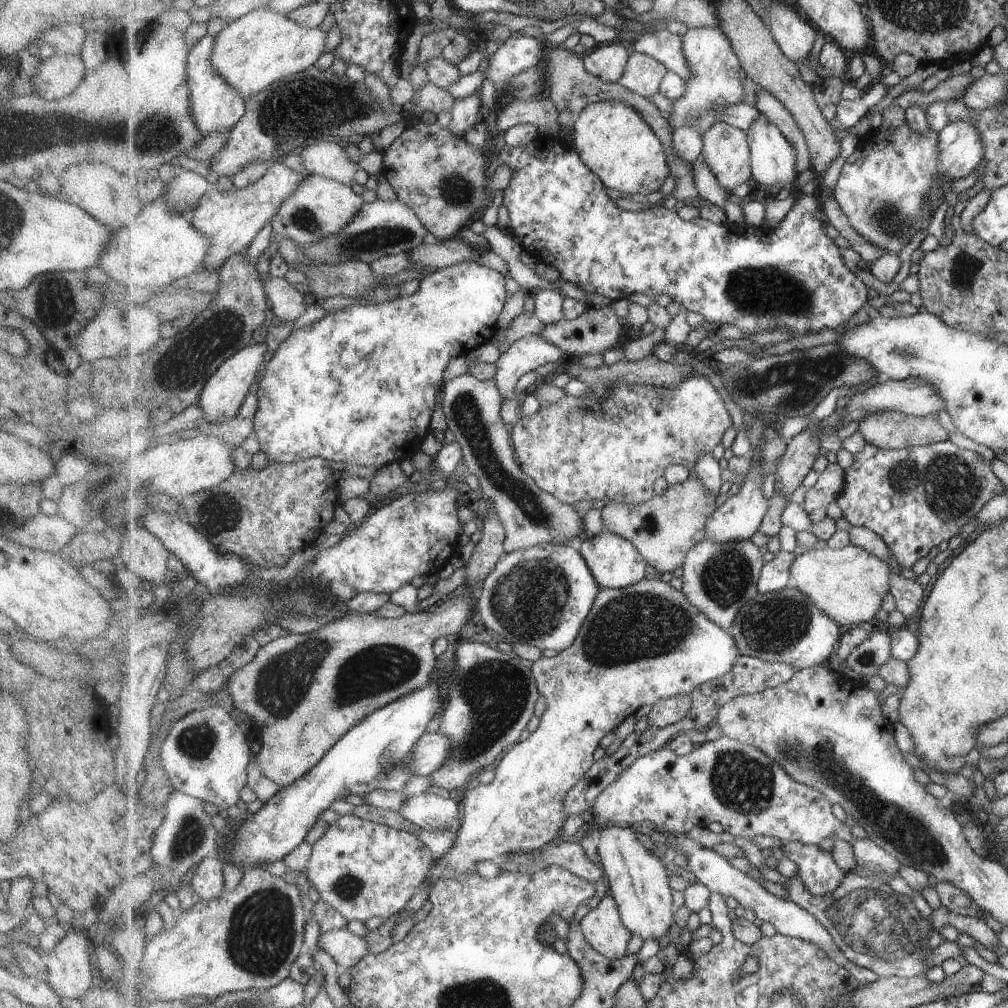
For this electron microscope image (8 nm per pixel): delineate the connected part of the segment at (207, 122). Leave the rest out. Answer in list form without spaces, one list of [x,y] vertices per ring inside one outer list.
[[[207,34],[200,39],[190,50],[187,72],[189,72],[189,82],[191,87],[191,118],[195,124],[203,131],[206,137],[213,132],[231,132],[235,125],[242,121],[246,113],[246,98],[239,94],[225,78],[215,70],[213,66],[216,34]]]

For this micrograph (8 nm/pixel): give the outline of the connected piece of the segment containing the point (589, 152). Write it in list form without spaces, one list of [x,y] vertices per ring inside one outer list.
[[[615,101],[593,103],[574,119],[573,127],[575,139],[571,144],[606,188],[617,190],[623,196],[646,195],[660,190],[667,180],[670,163],[666,147],[635,107]]]

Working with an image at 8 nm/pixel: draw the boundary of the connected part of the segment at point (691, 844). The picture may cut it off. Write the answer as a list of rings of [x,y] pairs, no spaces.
[[[655,825],[655,832],[661,834],[665,840],[665,846],[675,850],[679,854],[683,854],[687,858],[687,866],[685,870],[691,872],[696,878],[696,882],[701,882],[701,884],[706,884],[707,888],[711,889],[711,892],[717,892],[717,894],[723,894],[723,896],[733,896],[737,902],[744,908],[753,910],[757,921],[769,922],[776,929],[777,933],[787,935],[789,937],[801,938],[807,940],[807,942],[815,942],[817,946],[823,948],[827,952],[829,958],[834,959],[837,963],[844,966],[859,980],[860,983],[875,982],[879,976],[876,972],[869,970],[868,968],[863,968],[859,966],[856,962],[851,962],[846,956],[843,950],[837,946],[835,939],[829,930],[813,916],[809,914],[807,910],[801,908],[795,902],[791,902],[787,899],[777,898],[768,892],[748,873],[741,872],[741,870],[735,868],[729,860],[725,860],[721,854],[708,848],[702,846],[698,841],[692,840],[687,837],[687,834],[681,834],[681,836],[675,836],[675,834],[669,834],[669,832],[663,832],[661,828]]]

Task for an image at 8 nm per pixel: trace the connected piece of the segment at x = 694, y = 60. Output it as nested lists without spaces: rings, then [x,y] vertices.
[[[690,28],[683,36],[683,52],[687,55],[687,62],[691,66],[691,72],[695,74],[691,80],[685,80],[685,92],[675,100],[672,100],[672,111],[664,112],[663,116],[670,120],[673,132],[681,126],[697,126],[701,130],[701,134],[705,136],[707,130],[711,130],[711,126],[724,122],[723,110],[729,106],[737,106],[743,104],[743,97],[749,92],[748,75],[742,60],[738,54],[735,54],[734,46],[731,46],[731,39],[722,28]]]

